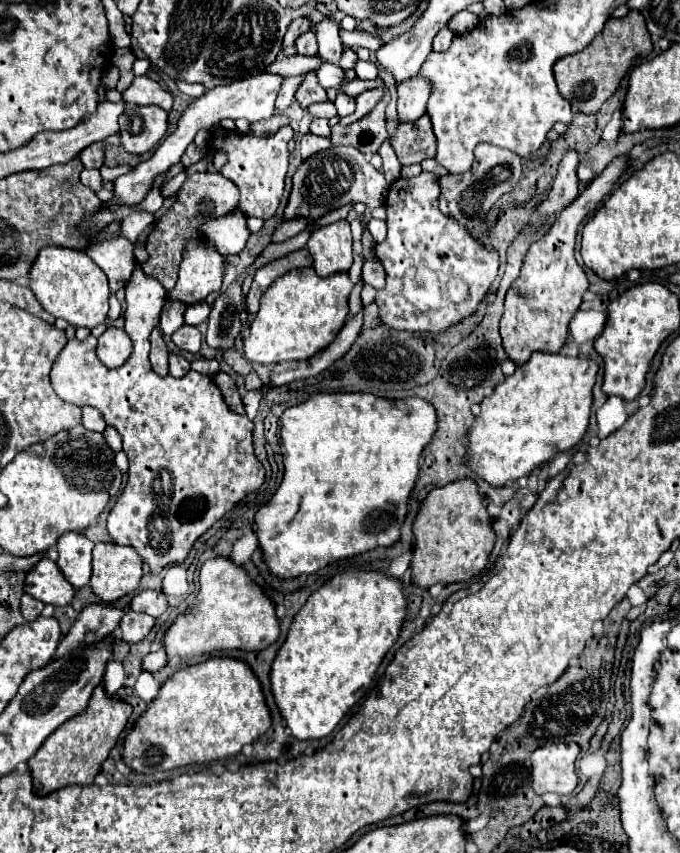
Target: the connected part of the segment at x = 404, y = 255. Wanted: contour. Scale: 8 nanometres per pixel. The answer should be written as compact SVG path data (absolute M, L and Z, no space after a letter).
M422 171L418 177L412 179L400 177L398 181L394 181L386 197L388 235L374 249L376 259L382 263L386 271L386 285L376 293L376 305L380 323L394 331L428 331L428 333L448 331L450 327L458 325L460 321L476 313L476 309L488 295L498 275L500 267L498 253L488 251L478 239L470 235L470 231L464 225L444 215L438 209L438 195L440 185L436 183L436 175Z

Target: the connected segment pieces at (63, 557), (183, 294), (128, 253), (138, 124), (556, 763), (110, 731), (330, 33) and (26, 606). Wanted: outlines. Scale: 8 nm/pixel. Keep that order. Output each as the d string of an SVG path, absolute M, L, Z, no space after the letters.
M64 533L58 539L58 567L66 581L76 589L86 587L92 575L92 547L94 543L82 533Z
M208 239L190 241L182 251L178 283L168 291L168 301L194 305L204 301L212 291L222 289L224 257Z
M126 237L106 239L90 245L86 249L88 257L106 273L110 281L110 291L116 293L130 281L132 271L136 269L134 259L134 243Z
M126 105L120 117L120 137L128 153L142 155L158 145L166 135L168 113L162 107Z
M548 742L532 753L532 781L538 795L572 795L578 785L576 759L580 745L574 742Z
M100 683L88 701L88 707L80 715L62 723L28 761L28 767L32 769L34 791L38 795L46 795L66 785L92 785L100 765L114 749L130 715L132 705L114 695L108 695L104 691L104 683Z
M330 19L322 21L322 25L314 27L316 37L318 37L318 47L320 47L320 57L324 63L340 63L342 55L342 41L338 37L338 25Z
M24 595L22 597L22 605L20 605L20 611L22 611L22 617L26 621L34 621L36 617L40 617L40 611L44 609L44 603L30 597L30 595Z

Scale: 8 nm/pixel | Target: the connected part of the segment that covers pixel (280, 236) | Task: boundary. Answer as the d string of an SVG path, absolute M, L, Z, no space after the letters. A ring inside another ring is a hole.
M292 219L292 221L280 223L280 225L276 227L274 235L272 235L272 243L284 243L284 241L288 241L290 237L298 235L298 233L306 227L306 223L308 223L306 219Z

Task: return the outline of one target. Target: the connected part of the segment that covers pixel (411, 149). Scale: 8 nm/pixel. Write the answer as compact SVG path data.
M424 115L416 123L400 123L392 137L392 147L402 165L422 163L436 155L436 137L430 119Z

